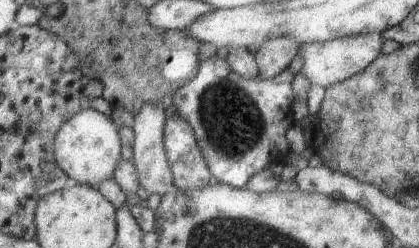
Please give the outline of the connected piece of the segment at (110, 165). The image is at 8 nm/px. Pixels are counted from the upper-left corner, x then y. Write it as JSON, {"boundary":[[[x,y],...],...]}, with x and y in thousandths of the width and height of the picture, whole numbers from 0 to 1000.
{"boundary":[[[203,427],[184,464],[146,504],[131,544],[131,641],[141,673],[184,742],[212,746],[232,762],[241,730],[272,714],[279,665],[289,657],[289,560],[282,504],[260,468],[224,435]]]}

